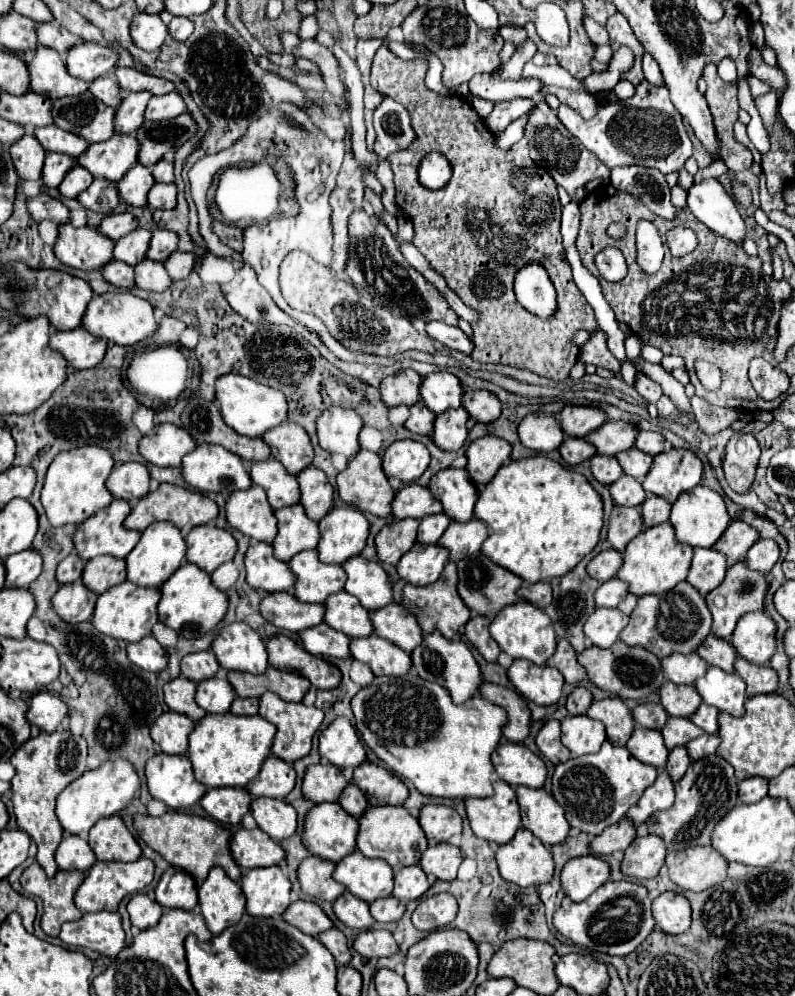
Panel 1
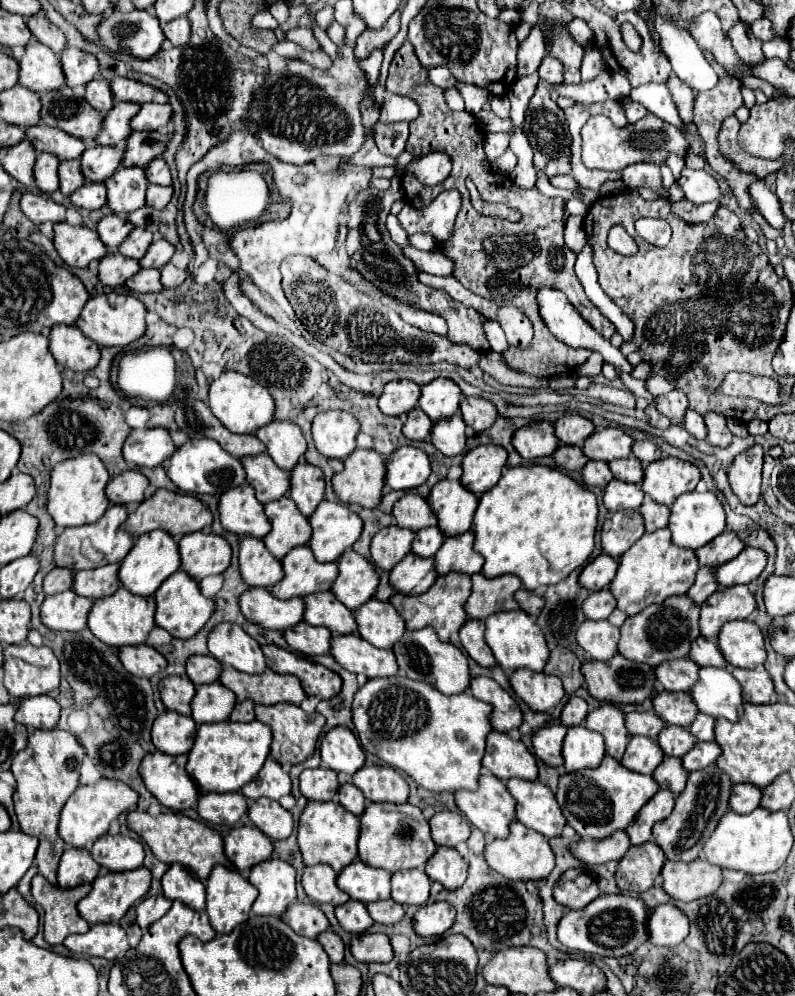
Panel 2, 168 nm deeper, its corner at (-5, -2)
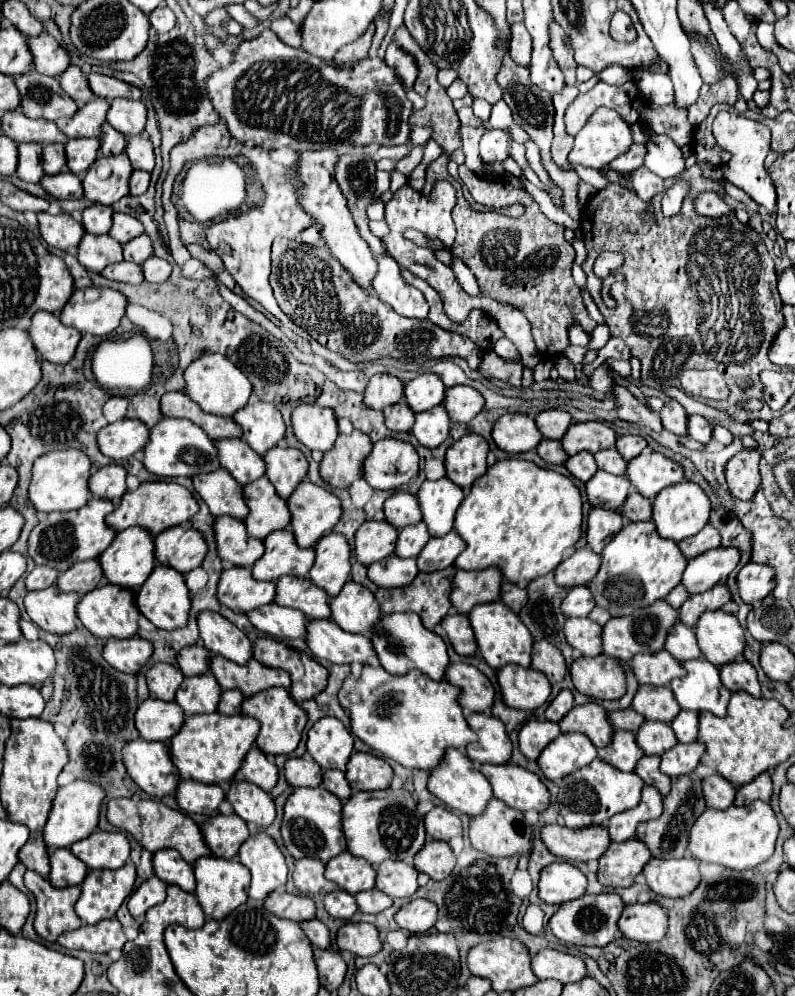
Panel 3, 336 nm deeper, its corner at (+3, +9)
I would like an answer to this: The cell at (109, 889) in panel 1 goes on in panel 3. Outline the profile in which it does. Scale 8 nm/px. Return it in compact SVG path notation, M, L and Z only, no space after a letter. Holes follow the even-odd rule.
M130 861L114 871L90 871L82 883L82 895L76 903L76 915L86 925L94 925L102 919L112 919L124 899L132 893L134 881L136 869Z

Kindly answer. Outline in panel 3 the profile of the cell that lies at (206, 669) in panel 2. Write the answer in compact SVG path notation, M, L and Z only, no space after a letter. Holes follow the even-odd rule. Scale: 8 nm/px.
M202 645L184 647L178 653L178 667L182 669L182 673L186 677L204 675L210 669L210 657L212 657L212 653L206 647L202 647Z

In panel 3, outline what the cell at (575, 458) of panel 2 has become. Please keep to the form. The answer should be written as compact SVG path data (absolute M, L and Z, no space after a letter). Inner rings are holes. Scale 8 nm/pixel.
M542 439L542 441L538 443L536 451L538 451L538 455L540 455L546 463L552 463L552 465L562 465L562 463L566 463L566 459L568 459L568 455L564 453L560 441Z

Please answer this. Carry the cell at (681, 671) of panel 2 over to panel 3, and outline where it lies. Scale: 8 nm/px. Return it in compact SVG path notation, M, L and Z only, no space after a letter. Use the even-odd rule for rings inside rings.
M664 649L658 653L636 655L632 659L632 671L640 685L654 685L654 687L664 687L674 677L684 677L682 665Z

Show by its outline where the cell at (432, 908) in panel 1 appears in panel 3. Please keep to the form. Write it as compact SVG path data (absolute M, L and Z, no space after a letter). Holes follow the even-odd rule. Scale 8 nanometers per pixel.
M412 899L394 915L394 919L400 929L412 935L422 935L434 927L436 913L438 909L430 899Z

